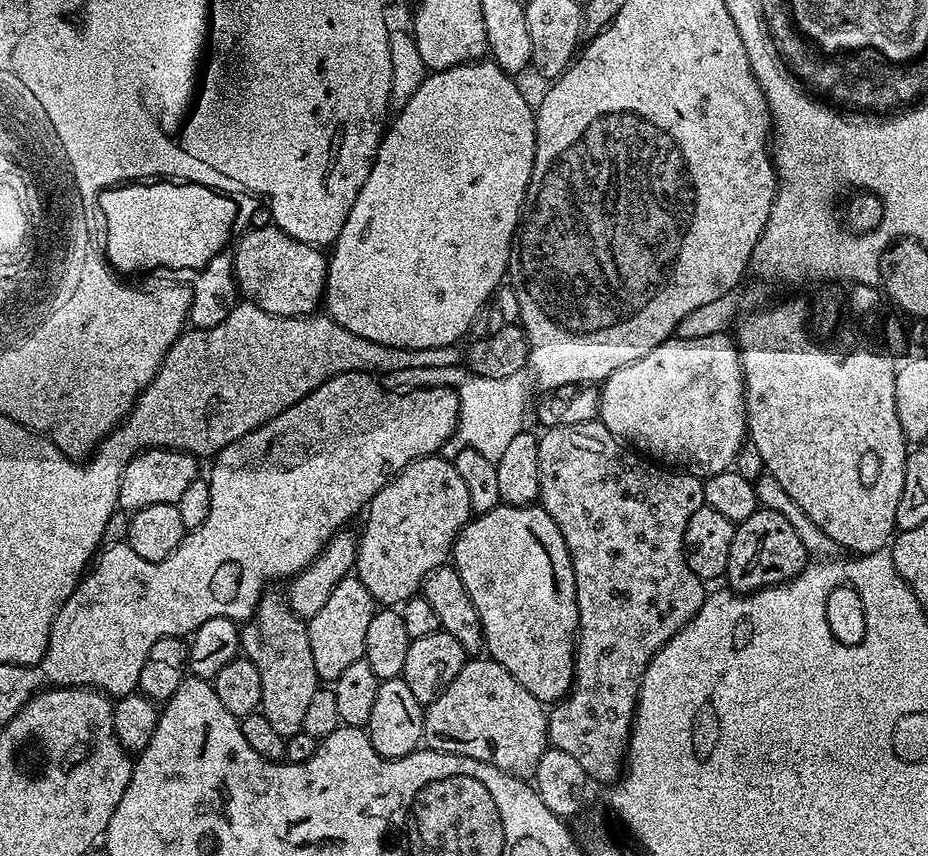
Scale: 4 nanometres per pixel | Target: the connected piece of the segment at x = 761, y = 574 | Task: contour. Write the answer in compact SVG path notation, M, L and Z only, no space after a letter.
M757 507L750 518L735 525L735 530L730 542L726 581L727 587L737 594L751 594L773 584L784 584L799 576L809 563L810 557L802 546L802 538L798 538L794 526L774 510Z

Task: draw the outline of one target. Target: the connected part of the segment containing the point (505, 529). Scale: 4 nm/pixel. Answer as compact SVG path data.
M501 502L494 510L473 515L472 519L460 529L460 535L456 537L456 542L452 545L450 560L455 567L456 573L462 578L462 586L466 590L466 594L472 599L480 615L480 624L484 628L484 646L487 655L491 659L497 660L506 670L510 670L510 674L514 679L522 682L522 686L526 686L526 690L530 690L530 694L534 694L534 698L538 698L541 704L552 706L563 700L568 695L568 691L572 689L572 678L576 671L576 642L580 626L580 615L578 614L578 602L576 601L574 566L568 553L566 538L562 538L562 530L558 530L558 522L554 522L554 518L550 518L550 514L546 514L546 510L536 504L514 506L513 504Z

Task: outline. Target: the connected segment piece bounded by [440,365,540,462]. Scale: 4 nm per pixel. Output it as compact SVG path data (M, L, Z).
M528 365L506 378L486 378L473 372L466 374L455 384L460 402L456 429L443 444L440 454L444 459L454 460L460 449L472 448L497 462L510 446L511 440L525 429L526 410L528 406L531 407L531 398L535 399L538 394L538 374Z

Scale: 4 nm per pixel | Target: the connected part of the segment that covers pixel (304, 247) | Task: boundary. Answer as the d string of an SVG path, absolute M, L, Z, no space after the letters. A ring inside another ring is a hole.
M265 223L265 228L252 226L236 240L236 250L232 253L232 271L236 274L236 287L245 301L252 301L262 310L278 316L311 316L321 307L324 290L328 287L328 261L319 247L290 238L275 224Z

